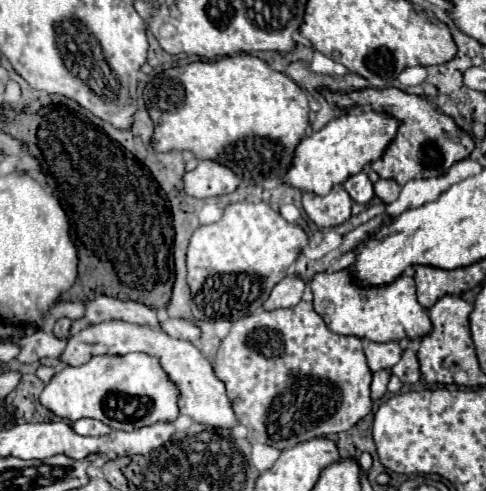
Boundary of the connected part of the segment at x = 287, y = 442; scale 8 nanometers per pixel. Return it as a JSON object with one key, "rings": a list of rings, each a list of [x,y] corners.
{"rings":[[[304,300],[292,308],[264,310],[234,322],[230,334],[220,342],[214,372],[220,380],[224,380],[234,414],[238,422],[246,426],[250,444],[260,442],[286,450],[312,438],[350,430],[372,410],[372,370],[368,368],[362,352],[362,340],[330,332],[324,320],[314,312],[312,302]]]}

